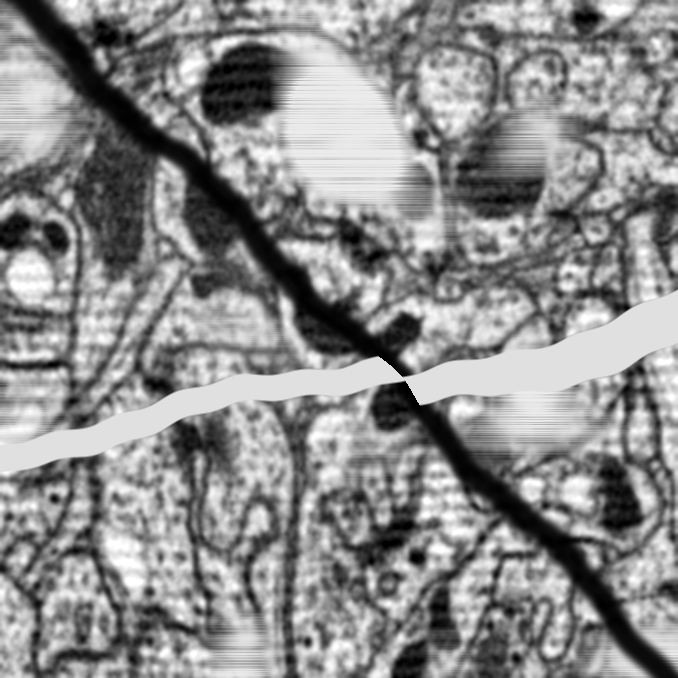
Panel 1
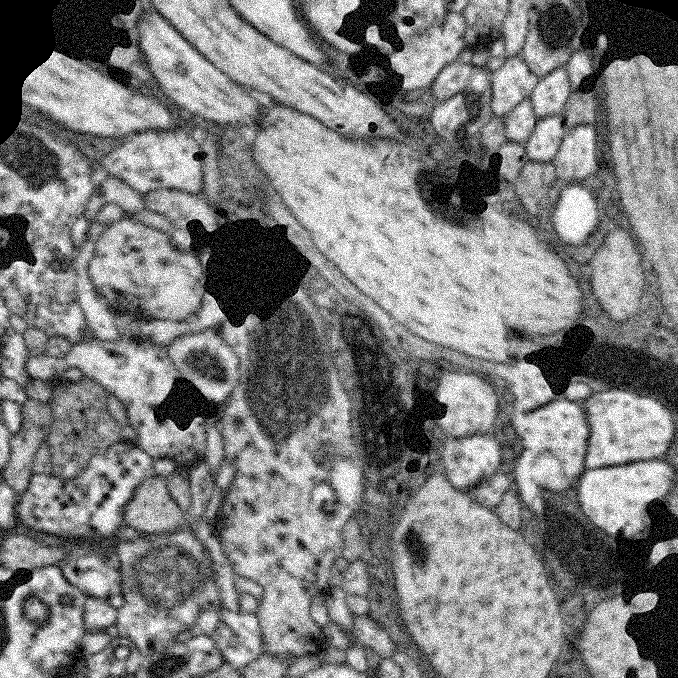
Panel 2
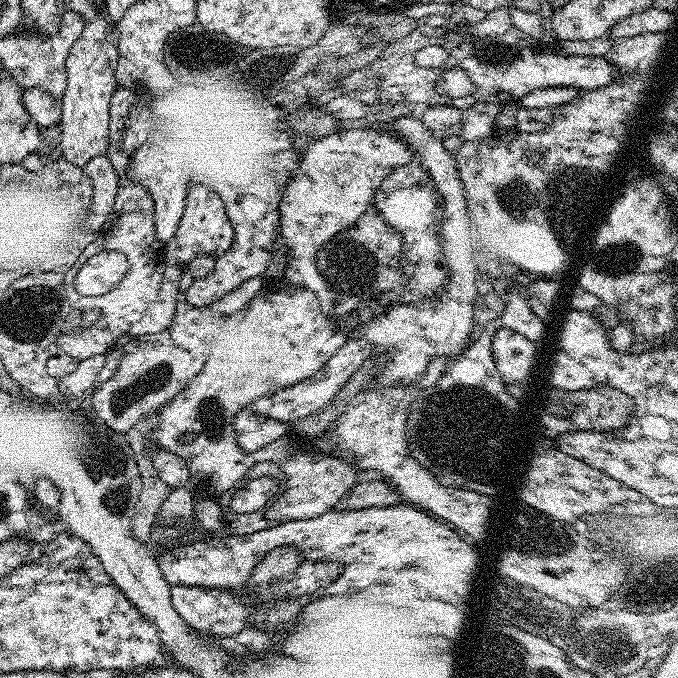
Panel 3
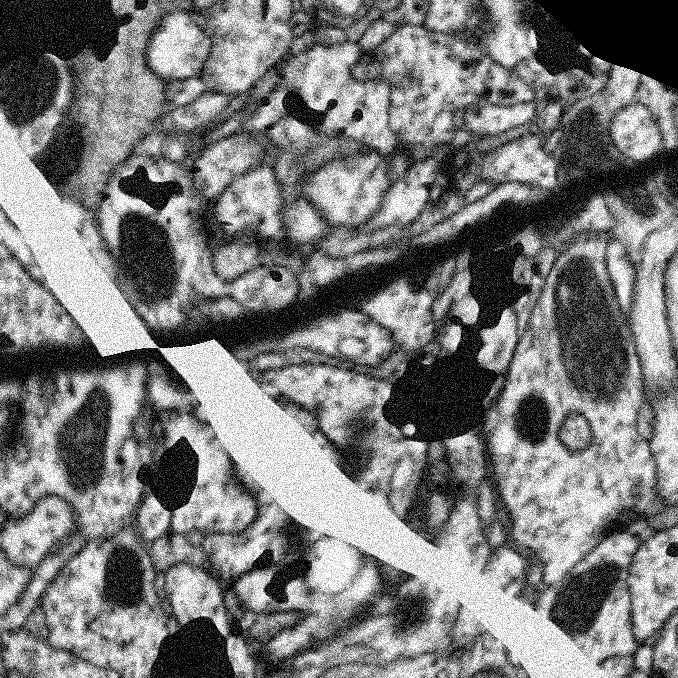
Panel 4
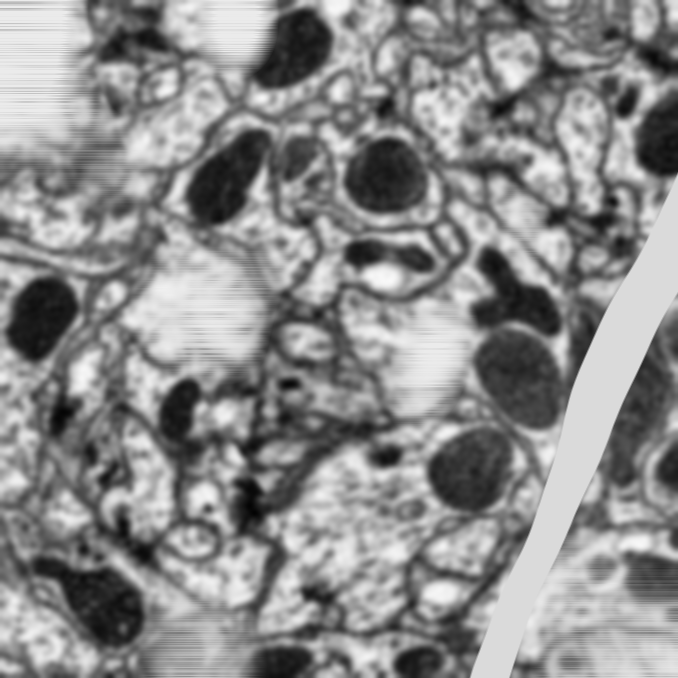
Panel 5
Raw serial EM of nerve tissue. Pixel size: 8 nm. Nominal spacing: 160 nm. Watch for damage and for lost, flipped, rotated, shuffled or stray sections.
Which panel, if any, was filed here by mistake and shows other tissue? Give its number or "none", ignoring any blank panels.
2

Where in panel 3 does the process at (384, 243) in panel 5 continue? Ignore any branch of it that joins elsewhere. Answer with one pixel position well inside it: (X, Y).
(313, 392)

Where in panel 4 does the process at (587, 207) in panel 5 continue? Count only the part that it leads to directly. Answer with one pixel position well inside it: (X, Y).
(432, 72)

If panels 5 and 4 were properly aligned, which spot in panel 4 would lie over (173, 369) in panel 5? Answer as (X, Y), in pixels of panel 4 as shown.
(253, 519)

